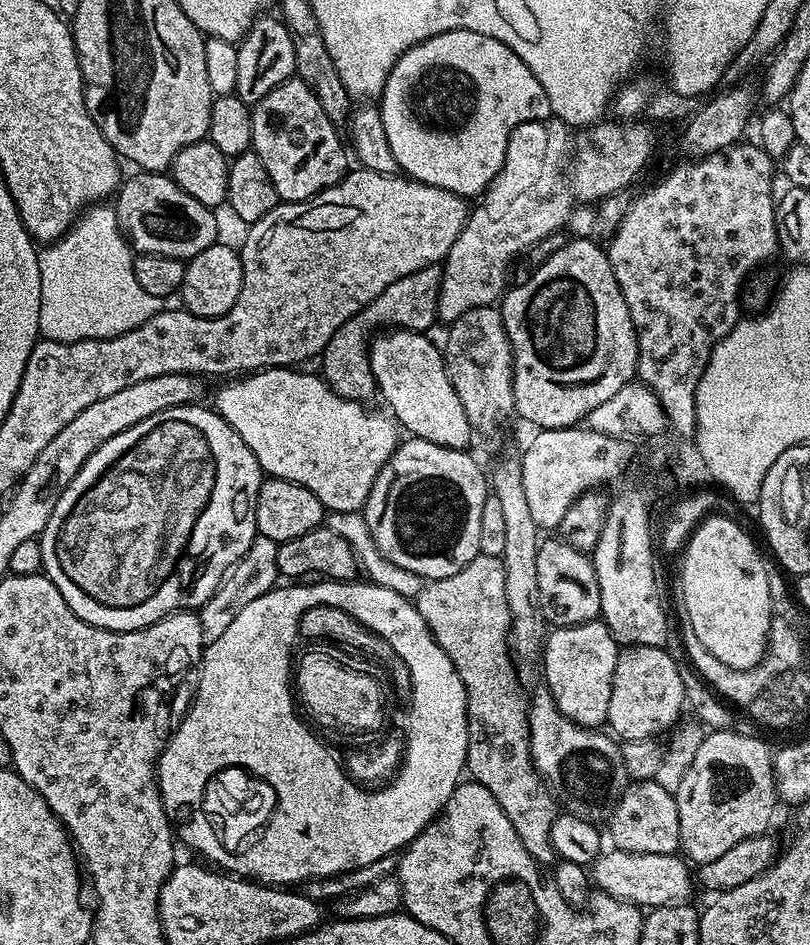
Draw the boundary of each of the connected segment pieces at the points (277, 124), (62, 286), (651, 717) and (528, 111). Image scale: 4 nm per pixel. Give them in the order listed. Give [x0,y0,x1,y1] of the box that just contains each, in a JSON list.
[[251,78,350,201],[38,203,162,344],[607,644,686,741],[378,30,552,198]]

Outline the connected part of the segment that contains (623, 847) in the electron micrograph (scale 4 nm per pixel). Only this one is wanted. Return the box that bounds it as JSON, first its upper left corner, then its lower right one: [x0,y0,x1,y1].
[608,779,681,854]

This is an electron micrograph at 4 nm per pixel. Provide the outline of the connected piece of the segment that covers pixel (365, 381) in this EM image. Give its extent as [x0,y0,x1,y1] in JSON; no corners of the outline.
[322,264,441,402]

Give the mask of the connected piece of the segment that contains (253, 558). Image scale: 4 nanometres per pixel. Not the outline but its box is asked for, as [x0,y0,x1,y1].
[198,534,281,642]

